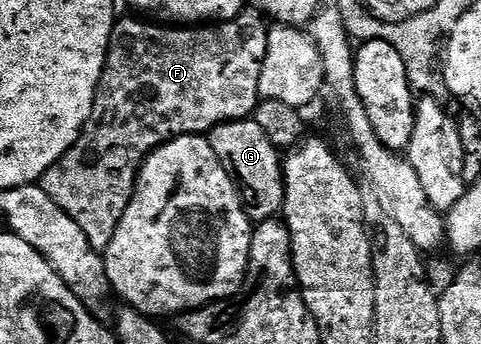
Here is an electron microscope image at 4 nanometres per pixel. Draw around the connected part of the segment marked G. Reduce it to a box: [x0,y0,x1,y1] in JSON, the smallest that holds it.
[209,119,283,224]

